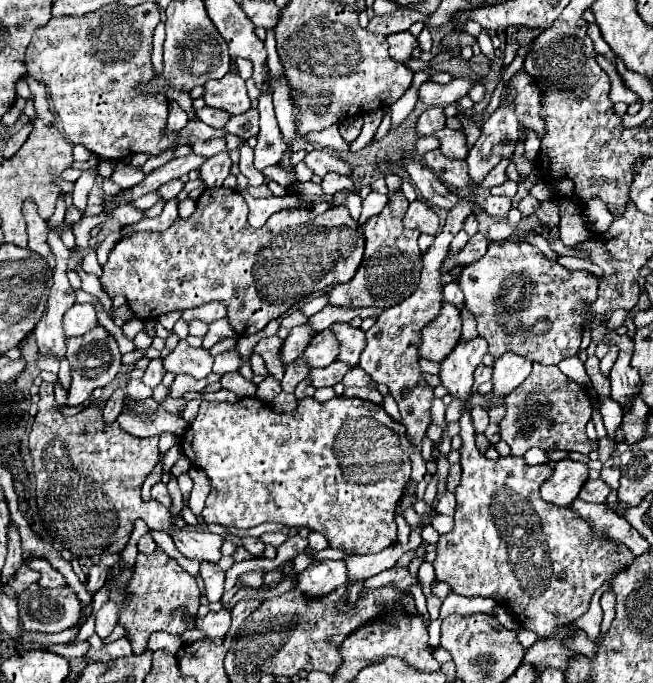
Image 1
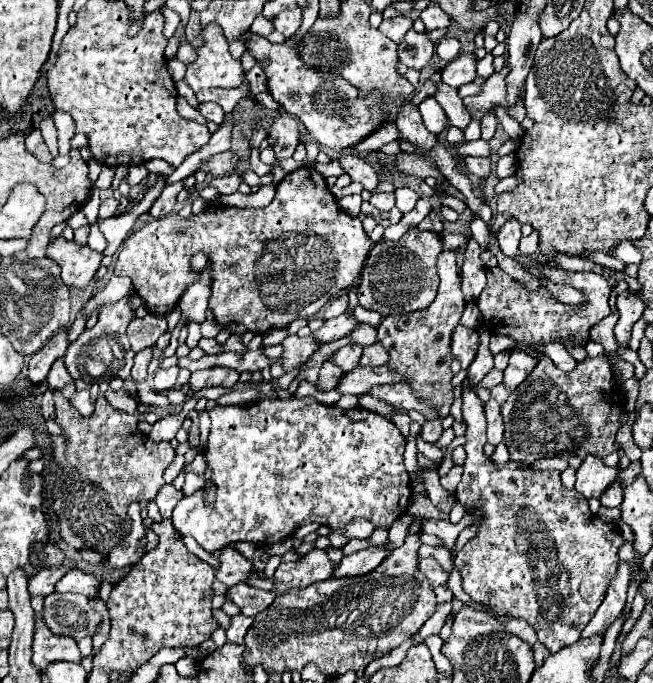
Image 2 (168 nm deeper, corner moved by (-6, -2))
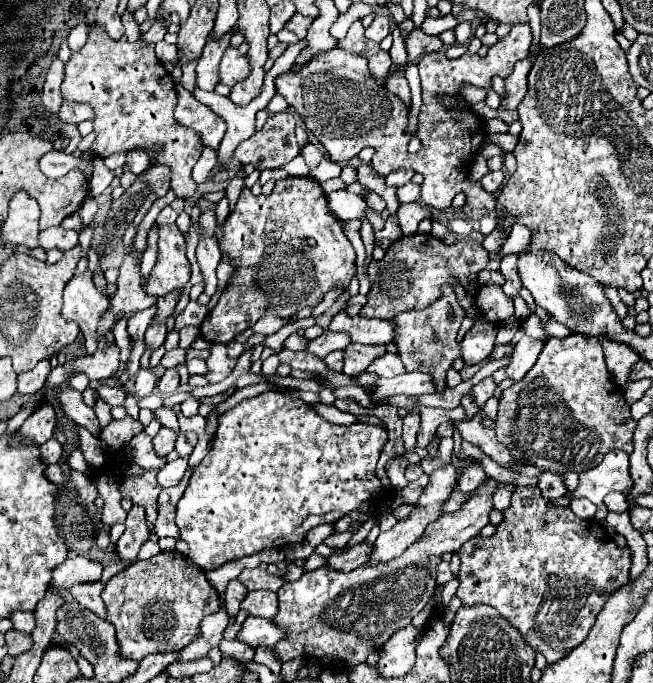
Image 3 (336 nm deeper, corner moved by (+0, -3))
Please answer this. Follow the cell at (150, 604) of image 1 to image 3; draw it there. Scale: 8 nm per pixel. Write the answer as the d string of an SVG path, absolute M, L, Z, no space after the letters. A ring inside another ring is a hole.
M160 552L150 560L134 562L130 568L118 572L106 582L102 598L108 610L106 620L116 628L120 654L138 662L148 654L182 650L198 636L200 620L220 608L218 592L208 582L202 568L196 568L196 564L192 564L192 560L188 560L180 552Z

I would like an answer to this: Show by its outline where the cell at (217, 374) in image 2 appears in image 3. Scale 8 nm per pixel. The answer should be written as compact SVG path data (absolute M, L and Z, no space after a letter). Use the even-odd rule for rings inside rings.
M212 344L212 356L208 358L208 368L210 372L206 374L208 382L222 382L236 366L234 358L228 358L226 354L226 346L222 344Z

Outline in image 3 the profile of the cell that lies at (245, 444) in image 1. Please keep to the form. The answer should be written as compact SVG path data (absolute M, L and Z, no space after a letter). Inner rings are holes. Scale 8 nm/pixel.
M268 390L262 392L250 400L242 400L238 406L234 406L232 410L228 410L226 414L220 416L220 424L212 442L210 452L204 456L204 460L194 468L194 474L190 478L190 484L184 492L184 496L178 502L178 510L176 510L176 524L180 528L180 538L184 542L188 542L188 558L198 564L204 570L216 570L222 564L230 562L230 560L238 560L256 552L262 552L266 548L284 548L294 543L300 543L305 540L308 531L317 525L324 523L324 514L332 512L332 510L342 510L342 514L350 514L352 510L358 510L360 504L370 502L372 500L372 492L388 492L384 490L384 486L380 484L380 480L374 474L378 456L386 444L386 430L382 426L370 426L370 424L352 424L352 426L336 426L326 422L322 416L318 416L314 412L312 406L304 404L300 398L294 396L284 396L276 390Z

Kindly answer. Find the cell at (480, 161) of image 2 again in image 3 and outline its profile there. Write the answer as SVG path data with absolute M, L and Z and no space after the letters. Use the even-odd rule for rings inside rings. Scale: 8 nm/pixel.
M500 170L500 172L490 172L488 176L484 176L482 180L480 180L480 184L490 192L490 194L498 194L500 192L500 188L502 188L502 184L504 184L504 172Z

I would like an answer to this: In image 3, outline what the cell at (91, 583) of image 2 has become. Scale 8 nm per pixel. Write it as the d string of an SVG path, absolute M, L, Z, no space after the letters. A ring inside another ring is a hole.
M78 584L76 588L70 588L70 594L80 602L80 606L88 608L90 612L94 612L100 618L106 618L106 606L100 598L104 590L104 584Z

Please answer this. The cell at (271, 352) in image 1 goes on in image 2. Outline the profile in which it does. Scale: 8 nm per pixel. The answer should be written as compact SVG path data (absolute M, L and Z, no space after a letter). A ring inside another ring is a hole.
M294 335L294 337L286 337L282 341L282 347L284 347L284 353L280 357L280 363L282 363L284 373L290 373L300 363L304 363L320 345L314 343L312 335L310 337L304 337L304 339L298 337L298 335Z

